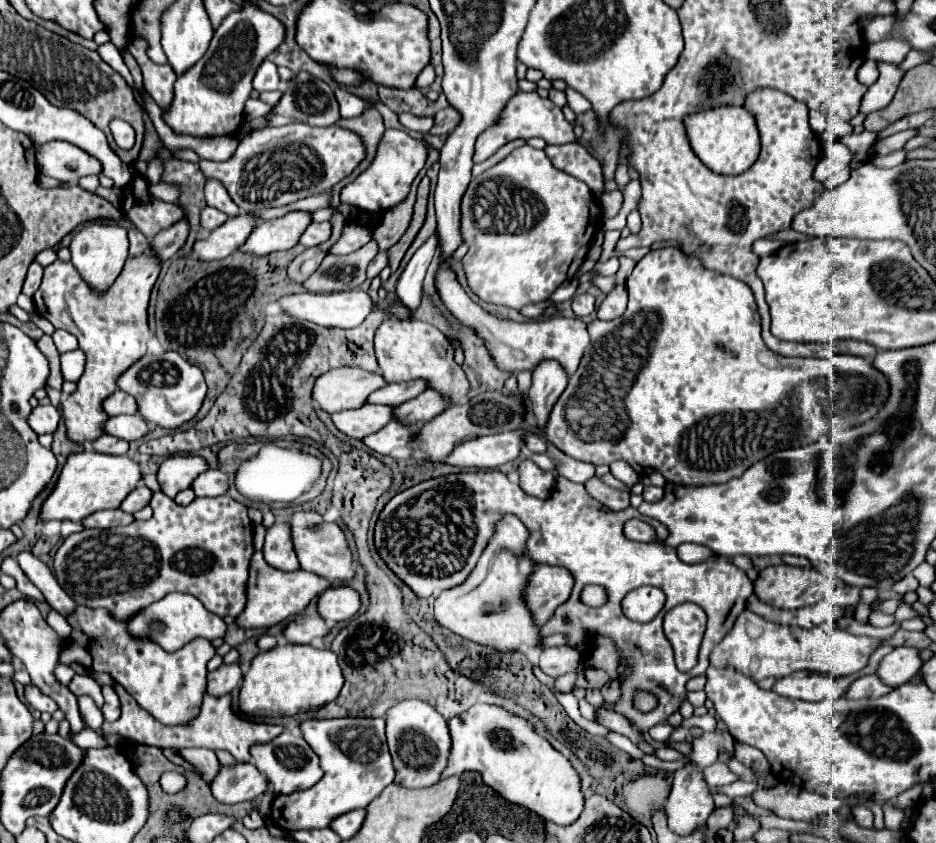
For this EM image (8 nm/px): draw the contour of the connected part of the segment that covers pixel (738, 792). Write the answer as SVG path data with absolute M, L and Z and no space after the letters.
M738 780L724 787L713 788L711 792L712 794L718 793L718 792L723 793L727 795L731 800L734 800L735 798L738 798L738 797L751 796L752 793L759 788L761 788L761 786L756 783Z

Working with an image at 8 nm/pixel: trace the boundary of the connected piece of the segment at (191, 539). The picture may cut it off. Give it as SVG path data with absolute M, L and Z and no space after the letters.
M154 493L150 507L154 509L152 519L134 521L126 527L114 529L84 529L64 539L62 547L54 557L54 573L64 591L86 607L108 607L114 615L128 615L128 611L140 611L152 605L156 599L178 591L190 593L204 603L204 607L220 617L236 617L246 607L246 583L252 547L252 521L246 507L228 495L214 499L196 499L182 507L164 493Z

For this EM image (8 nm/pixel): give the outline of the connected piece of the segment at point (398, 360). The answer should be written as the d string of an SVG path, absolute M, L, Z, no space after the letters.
M384 319L376 329L374 351L384 379L388 383L412 381L416 377L428 379L432 389L438 389L442 395L450 397L452 405L458 405L468 395L468 379L462 367L454 361L454 347L448 337L430 323L412 319L412 323L396 323L394 319Z

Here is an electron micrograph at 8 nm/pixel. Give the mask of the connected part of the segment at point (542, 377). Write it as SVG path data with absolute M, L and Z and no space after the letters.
M540 361L540 365L536 365L528 397L532 399L532 411L540 427L544 427L544 423L548 421L548 415L556 399L562 395L566 383L568 375L558 361Z

